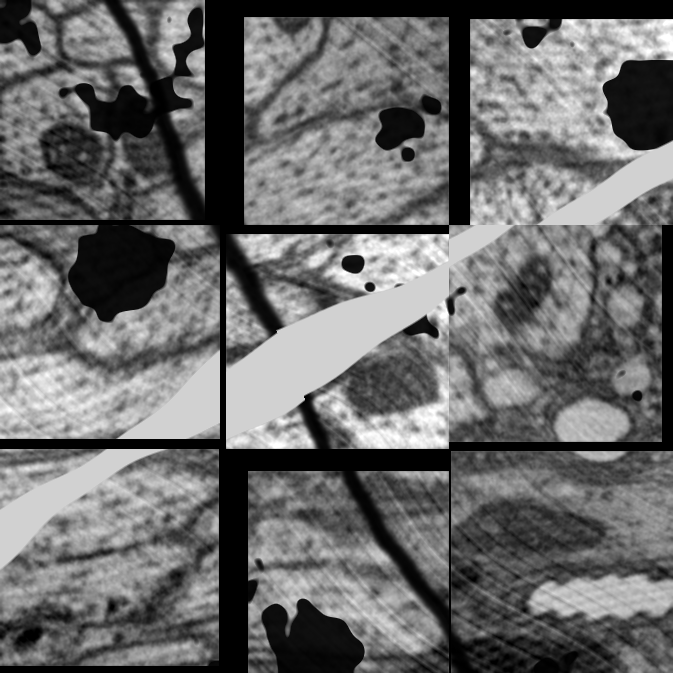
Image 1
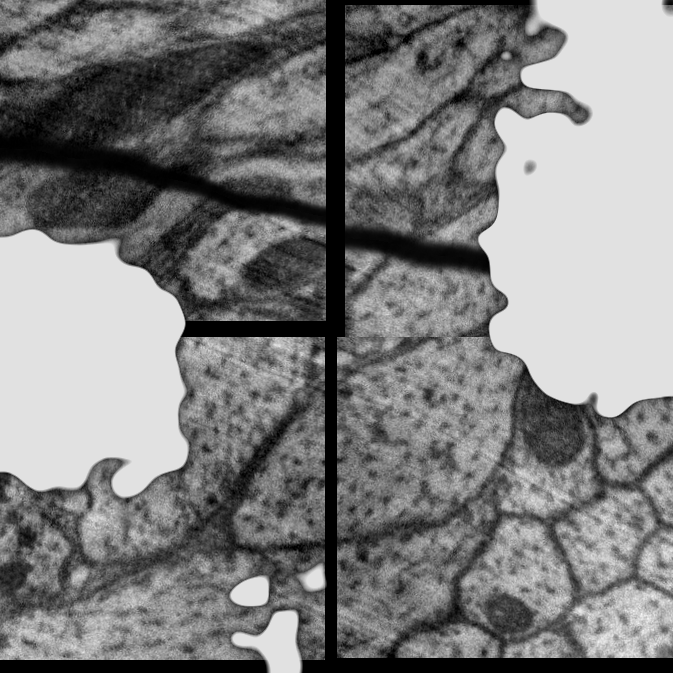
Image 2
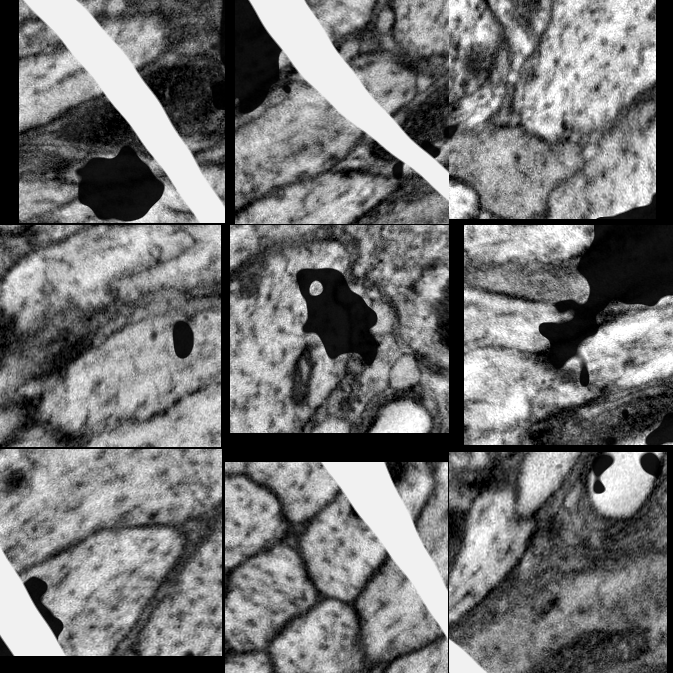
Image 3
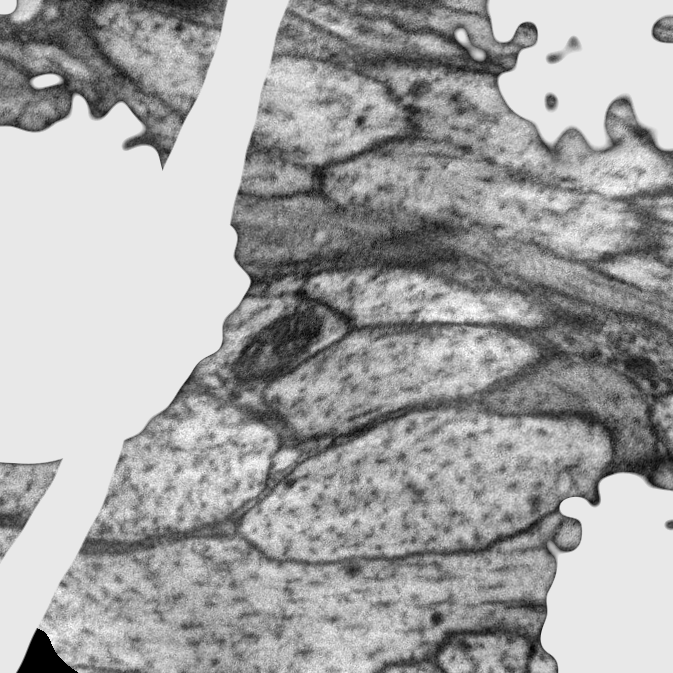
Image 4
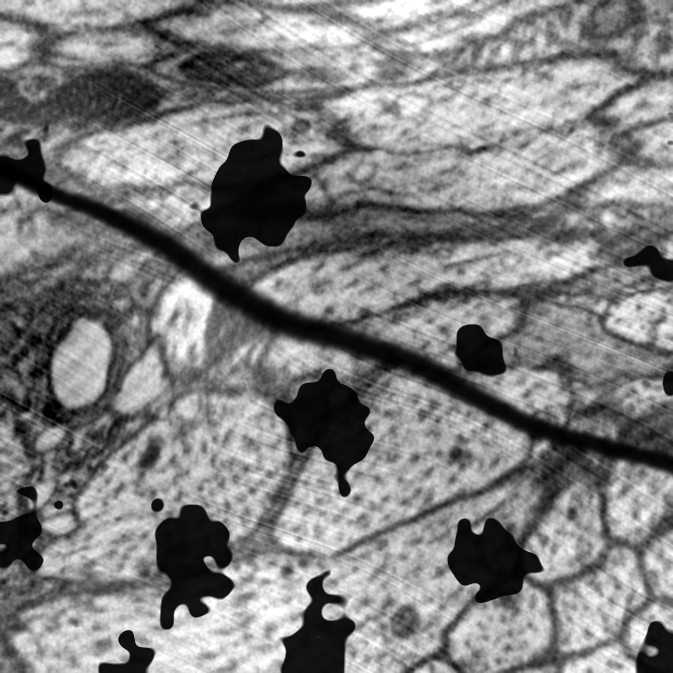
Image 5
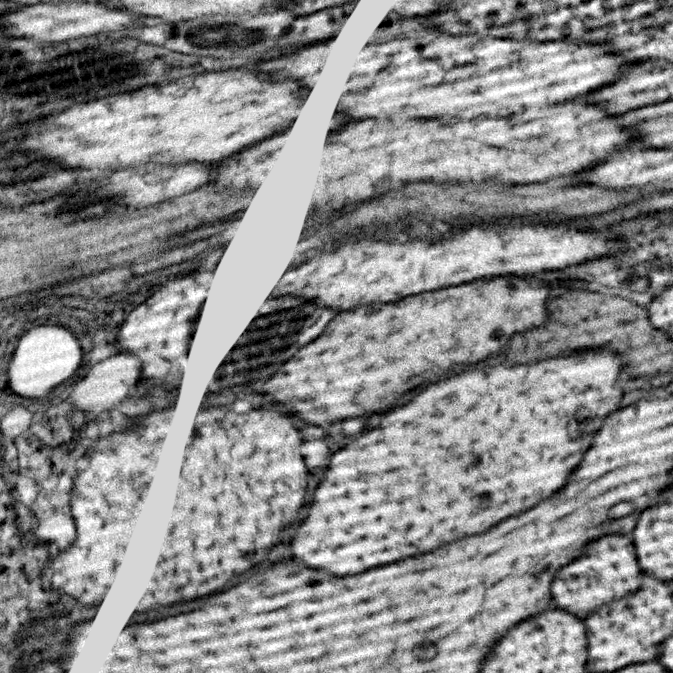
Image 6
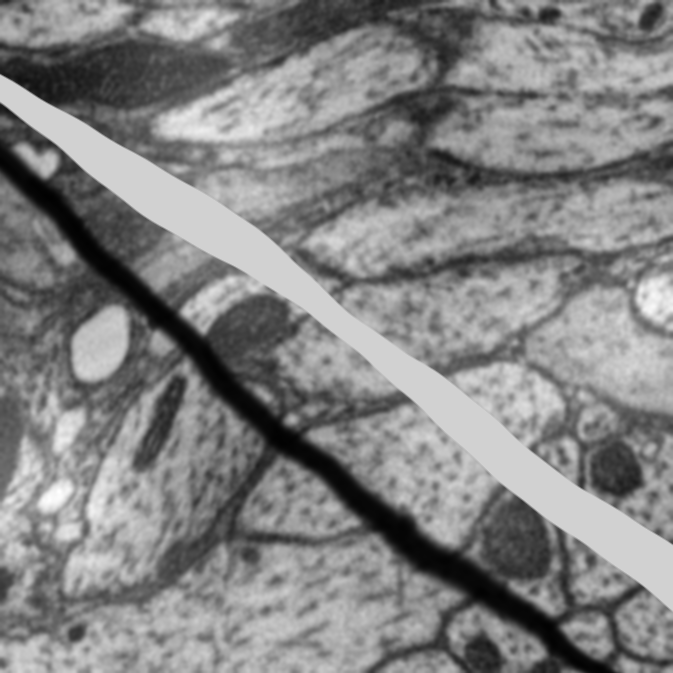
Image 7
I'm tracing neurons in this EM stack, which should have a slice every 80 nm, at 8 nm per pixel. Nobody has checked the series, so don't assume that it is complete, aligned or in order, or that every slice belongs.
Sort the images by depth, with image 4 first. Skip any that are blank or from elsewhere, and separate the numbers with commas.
4, 6, 5, 3, 7, 1, 2

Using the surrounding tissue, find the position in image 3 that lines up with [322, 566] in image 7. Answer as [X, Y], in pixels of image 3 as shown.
[96, 512]

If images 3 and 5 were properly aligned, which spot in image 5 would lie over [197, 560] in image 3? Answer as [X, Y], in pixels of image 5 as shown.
[245, 517]

